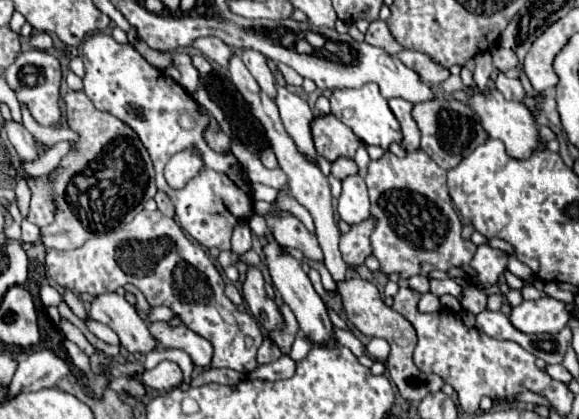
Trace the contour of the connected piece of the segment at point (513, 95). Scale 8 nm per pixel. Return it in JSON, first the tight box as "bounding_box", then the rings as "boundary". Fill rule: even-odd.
{"bounding_box":[495,73,527,103],"boundary":[[[499,73],[495,85],[497,85],[497,89],[503,93],[505,99],[513,99],[513,101],[523,103],[523,99],[527,97],[521,81],[519,81],[519,79],[509,79],[509,77],[505,77],[503,73]]]}

